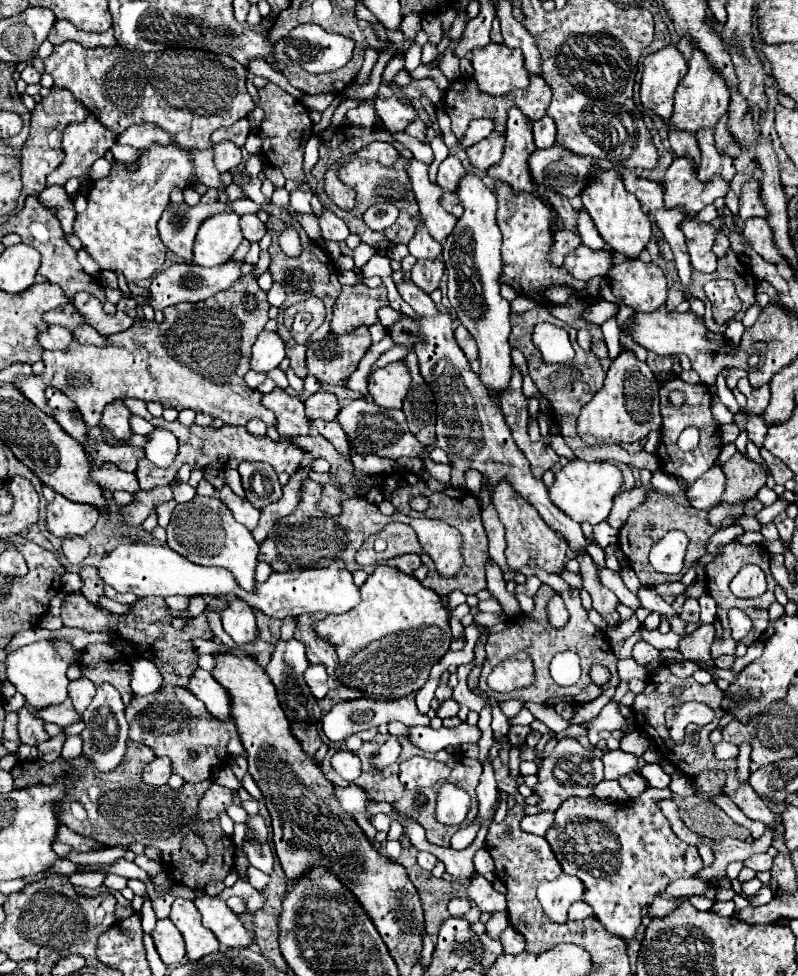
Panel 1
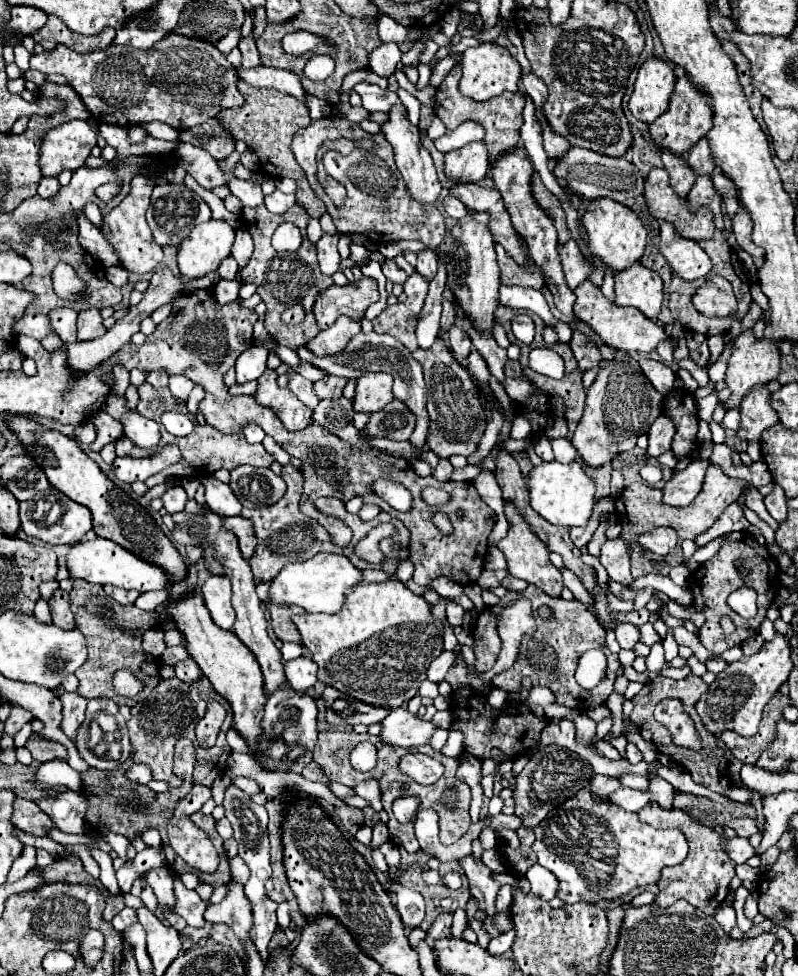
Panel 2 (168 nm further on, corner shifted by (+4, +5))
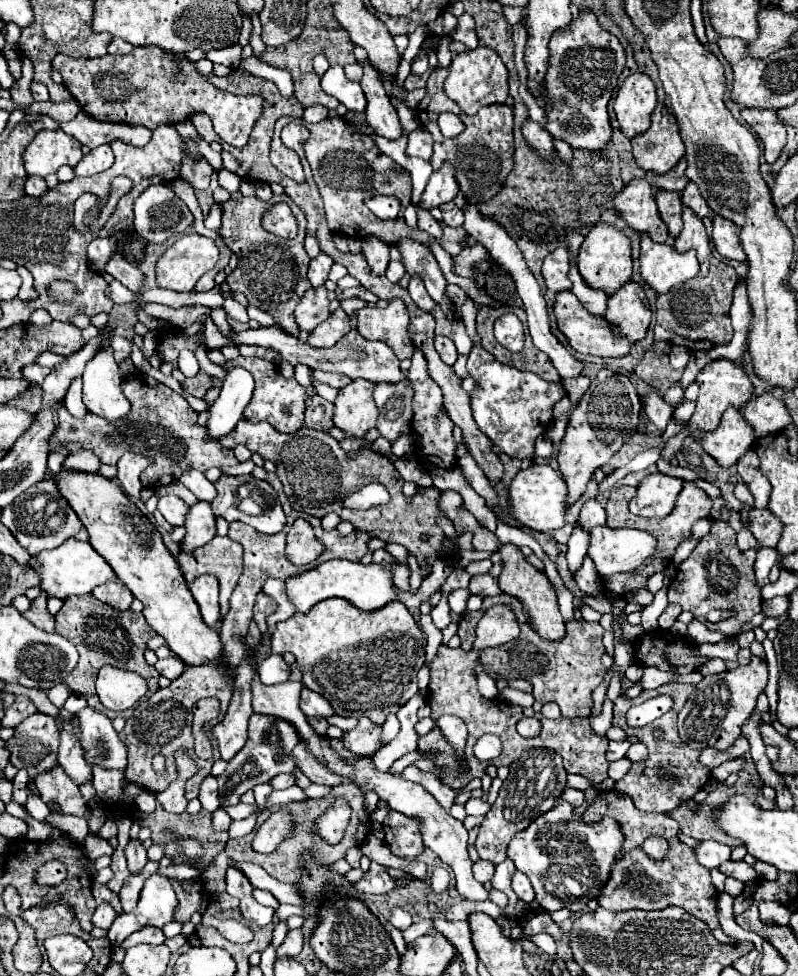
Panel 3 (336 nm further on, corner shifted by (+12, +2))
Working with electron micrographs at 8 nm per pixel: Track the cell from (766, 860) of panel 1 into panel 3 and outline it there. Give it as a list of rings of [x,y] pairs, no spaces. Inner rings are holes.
[[[700,842],[694,848],[696,860],[706,868],[718,868],[722,862],[730,860],[730,848],[720,842]]]

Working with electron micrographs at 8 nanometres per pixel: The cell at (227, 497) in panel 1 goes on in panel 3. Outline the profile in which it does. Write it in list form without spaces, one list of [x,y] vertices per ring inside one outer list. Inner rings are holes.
[[[184,470],[178,478],[198,500],[212,502],[214,500],[214,484],[206,480],[206,476],[198,470]]]

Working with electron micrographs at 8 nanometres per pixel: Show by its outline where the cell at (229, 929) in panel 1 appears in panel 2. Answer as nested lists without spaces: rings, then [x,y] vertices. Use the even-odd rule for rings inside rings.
[[[174,875],[174,893],[176,893],[176,899],[178,899],[178,903],[174,907],[174,913],[178,913],[180,917],[184,917],[190,927],[196,927],[196,929],[204,927],[206,925],[204,911],[206,911],[206,907],[210,903],[204,901],[204,899],[200,899],[200,895],[196,891],[188,891],[180,883],[178,875]]]

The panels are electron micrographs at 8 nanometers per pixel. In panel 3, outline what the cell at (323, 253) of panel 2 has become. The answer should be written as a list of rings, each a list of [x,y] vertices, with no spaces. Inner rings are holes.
[[[320,254],[318,258],[310,260],[310,268],[308,268],[308,280],[312,284],[312,288],[324,286],[324,282],[328,280],[328,272],[330,266],[334,264],[334,260],[330,260],[328,254]]]

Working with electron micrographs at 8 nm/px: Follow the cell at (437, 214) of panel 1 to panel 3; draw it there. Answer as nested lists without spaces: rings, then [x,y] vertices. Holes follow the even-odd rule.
[[[364,64],[360,86],[366,96],[366,110],[364,110],[366,124],[370,124],[378,136],[384,136],[388,140],[400,138],[402,126],[398,120],[396,108],[392,106],[390,96],[386,94],[378,72],[370,64]]]

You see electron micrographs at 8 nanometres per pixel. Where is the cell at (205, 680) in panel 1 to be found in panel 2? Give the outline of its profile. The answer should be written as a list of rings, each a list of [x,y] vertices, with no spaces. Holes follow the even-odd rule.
[[[188,657],[186,661],[176,663],[174,671],[176,671],[176,677],[182,679],[184,683],[198,683],[202,679],[202,671],[200,671],[200,667],[196,665],[196,661],[192,657]]]

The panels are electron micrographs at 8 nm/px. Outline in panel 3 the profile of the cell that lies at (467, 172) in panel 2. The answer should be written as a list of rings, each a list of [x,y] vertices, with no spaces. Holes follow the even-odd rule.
[[[442,166],[442,170],[436,170],[430,176],[430,182],[424,194],[420,196],[418,206],[422,206],[424,210],[432,210],[444,202],[454,200],[456,194],[458,194],[458,184],[454,182],[454,170],[450,170],[450,166]]]

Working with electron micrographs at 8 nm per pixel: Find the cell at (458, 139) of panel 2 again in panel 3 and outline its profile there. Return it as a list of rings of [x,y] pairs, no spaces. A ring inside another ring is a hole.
[[[416,128],[414,132],[410,132],[408,136],[408,146],[406,146],[406,156],[416,156],[422,160],[430,160],[432,158],[432,138],[430,134],[426,134],[426,130]]]

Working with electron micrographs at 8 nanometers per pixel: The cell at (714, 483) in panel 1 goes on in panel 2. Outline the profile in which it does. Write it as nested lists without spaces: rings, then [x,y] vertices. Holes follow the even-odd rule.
[[[694,459],[684,471],[674,473],[664,487],[664,503],[670,503],[674,507],[690,505],[694,497],[702,491],[708,467],[708,459]]]

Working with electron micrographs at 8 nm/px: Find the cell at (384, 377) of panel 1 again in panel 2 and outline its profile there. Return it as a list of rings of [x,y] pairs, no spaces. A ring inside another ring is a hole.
[[[364,373],[356,383],[356,397],[354,397],[354,409],[364,413],[380,411],[384,405],[388,405],[392,395],[392,383],[394,377],[390,373]]]

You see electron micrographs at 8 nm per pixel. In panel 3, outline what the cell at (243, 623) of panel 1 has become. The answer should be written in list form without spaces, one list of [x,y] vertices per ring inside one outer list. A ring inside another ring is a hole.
[[[212,574],[198,576],[190,586],[190,592],[200,608],[202,620],[208,626],[216,626],[220,622],[220,608],[218,608],[218,578]]]

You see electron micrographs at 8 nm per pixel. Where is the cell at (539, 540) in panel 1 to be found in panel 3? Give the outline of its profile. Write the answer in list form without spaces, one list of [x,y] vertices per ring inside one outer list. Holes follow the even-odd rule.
[[[504,544],[498,552],[500,552],[502,562],[504,562],[504,570],[502,570],[500,578],[498,578],[500,590],[504,594],[514,596],[514,598],[518,598],[522,602],[522,608],[528,614],[528,622],[538,632],[540,638],[546,638],[546,640],[552,640],[552,642],[560,642],[566,636],[566,628],[564,628],[564,620],[562,620],[560,610],[558,610],[556,592],[554,592],[552,584],[548,582],[548,578],[540,570],[536,570],[532,564],[528,564],[524,560],[524,554],[518,550],[518,546]]]

